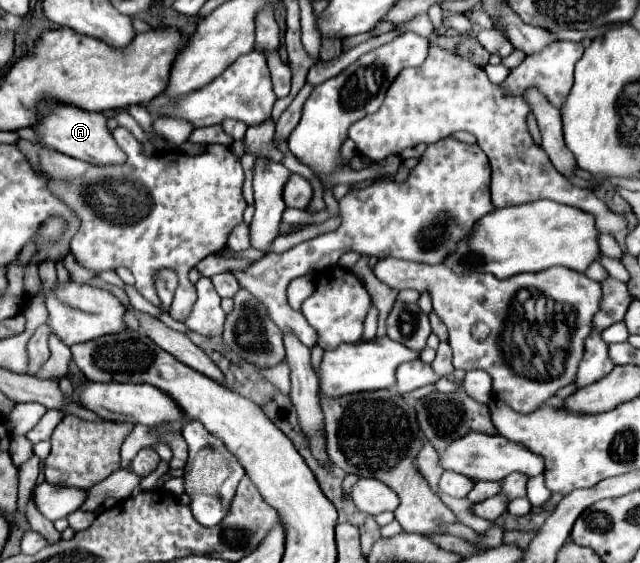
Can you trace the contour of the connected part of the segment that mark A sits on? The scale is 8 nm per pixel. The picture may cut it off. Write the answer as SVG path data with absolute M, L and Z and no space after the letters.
M54 104L50 114L44 116L42 122L34 126L34 130L38 130L42 144L48 150L62 152L92 166L120 166L126 162L126 154L120 150L120 146L116 146L116 140L106 126L106 118L98 112L82 112L74 106Z

